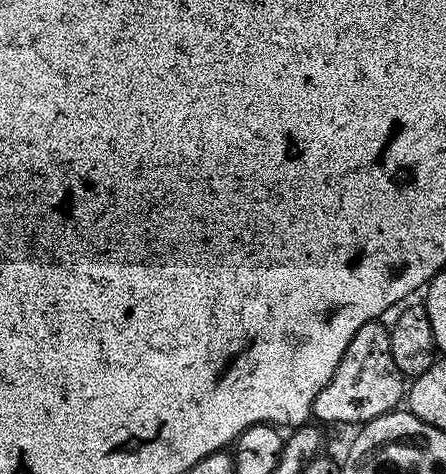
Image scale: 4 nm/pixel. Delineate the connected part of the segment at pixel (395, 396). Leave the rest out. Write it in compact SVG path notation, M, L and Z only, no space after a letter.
M371 320L350 338L350 346L346 346L346 354L342 354L342 362L334 370L330 382L322 386L322 390L312 403L312 416L325 420L328 424L356 424L378 418L382 414L393 411L396 404L405 399L406 378L394 366L394 354L390 354L389 325L380 320Z

